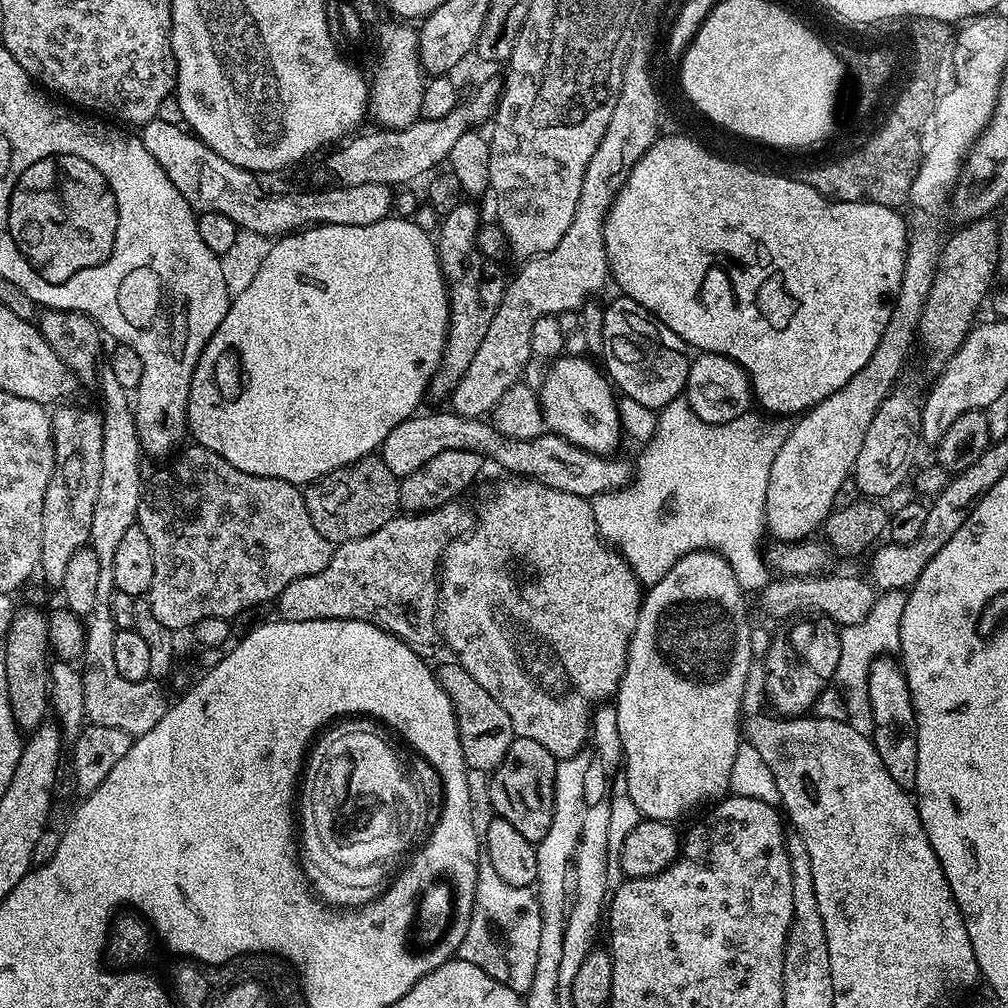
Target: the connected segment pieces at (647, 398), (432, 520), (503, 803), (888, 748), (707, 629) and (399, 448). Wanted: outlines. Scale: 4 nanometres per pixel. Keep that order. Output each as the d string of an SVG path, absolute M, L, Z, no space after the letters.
M623 294L617 297L612 305L604 308L602 318L603 371L623 395L648 408L665 408L670 402L681 399L688 386L693 362L690 349L682 338L678 338L678 334L674 334L674 330L648 315L638 302Z
M459 499L449 504L438 506L429 512L415 514L397 514L386 522L381 529L368 537L358 538L339 545L333 551L332 561L318 574L310 574L306 578L298 578L282 590L278 597L279 615L294 622L310 622L311 620L368 620L383 632L403 640L411 648L425 650L432 648L441 639L438 623L440 607L440 585L438 573L440 557L453 540L471 533L474 528L474 516Z
M516 736L510 750L506 750L506 758L491 773L488 784L488 800L497 817L503 818L532 844L539 844L550 830L551 818L555 812L555 772L558 761L555 756L542 746L542 742L534 742L534 738Z
M891 655L873 660L868 675L870 704L872 706L872 744L886 766L886 774L894 778L901 788L908 790L916 783L918 774L918 738L916 737L916 711L912 705L912 695L908 689L908 680L904 669Z
M707 550L703 552L687 552L685 556L678 558L678 562L674 562L674 566L670 566L668 573L666 573L659 582L651 585L651 587L643 593L636 625L634 626L632 637L628 643L626 666L624 667L624 673L620 679L620 685L616 688L616 694L614 697L614 707L617 710L618 733L621 734L622 750L624 751L622 776L626 780L626 786L629 788L630 798L634 800L634 804L637 806L643 819L676 822L676 819L678 819L679 816L686 815L691 808L698 807L703 800L708 800L707 802L719 801L721 797L729 791L728 783L730 782L730 770L734 767L734 754L738 754L738 746L742 743L742 715L740 716L740 707L744 704L744 687L747 686L748 675L752 672L752 628L748 625L748 608L744 605L744 599L746 599L746 593L744 589L740 587L740 583L736 580L734 570L728 565L727 558L721 556L719 552L710 552Z
M451 410L445 412L428 412L412 416L408 420L402 421L386 438L380 443L378 455L385 460L386 466L390 468L392 474L403 478L414 474L414 470L425 468L430 462L430 458L442 454L446 450L466 450L467 452L477 452L485 461L493 460L500 468L505 468L505 473L516 478L527 478L537 480L540 484L550 486L554 490L562 490L566 494L578 494L579 496L594 497L603 492L616 492L620 488L632 483L634 468L631 463L624 460L615 460L615 455L609 454L599 456L593 452L587 452L585 448L579 448L570 443L566 438L556 436L550 431L545 431L544 435L529 440L519 440L510 438L502 434L491 422L484 418L475 416L460 416Z

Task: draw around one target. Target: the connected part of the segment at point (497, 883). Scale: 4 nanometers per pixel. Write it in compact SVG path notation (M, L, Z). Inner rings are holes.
M487 858L478 866L476 901L468 915L466 938L458 949L459 959L474 962L490 978L510 986L510 990L524 994L534 982L534 970L538 966L538 942L540 941L540 909L532 888L510 886L502 882L498 870L490 866Z

